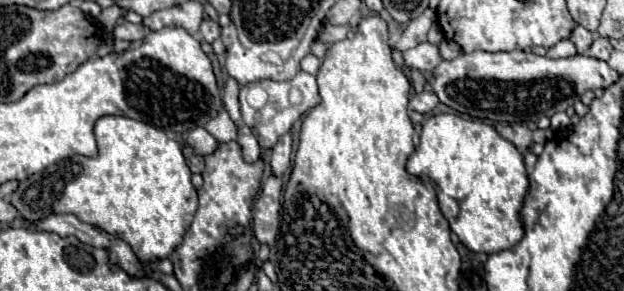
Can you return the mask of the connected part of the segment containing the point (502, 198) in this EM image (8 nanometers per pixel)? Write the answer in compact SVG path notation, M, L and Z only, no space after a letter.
M437 114L423 122L421 142L407 162L407 172L427 176L437 184L443 216L461 244L473 252L499 252L523 238L521 206L529 178L523 156L493 126L465 120L457 114Z

